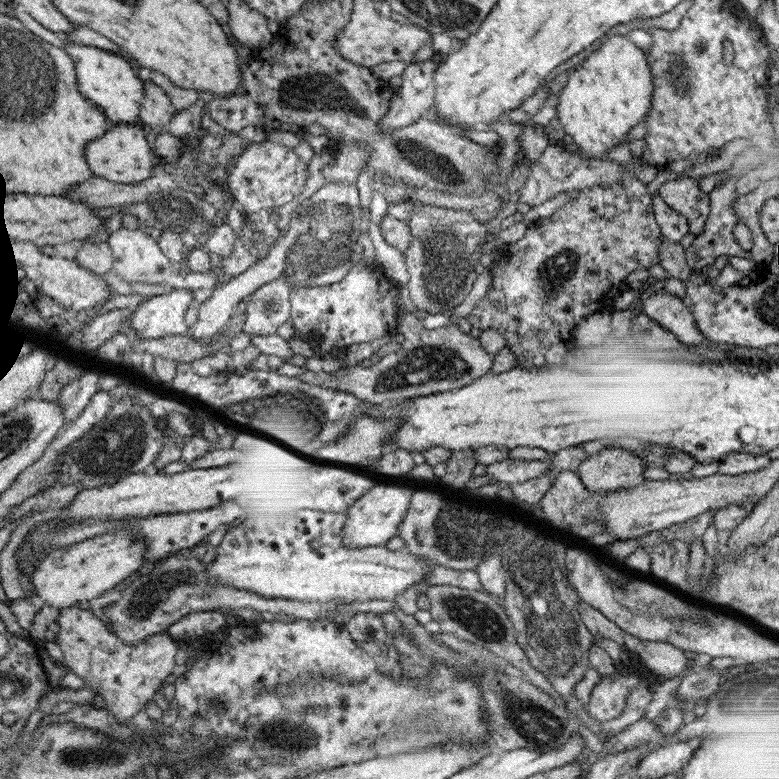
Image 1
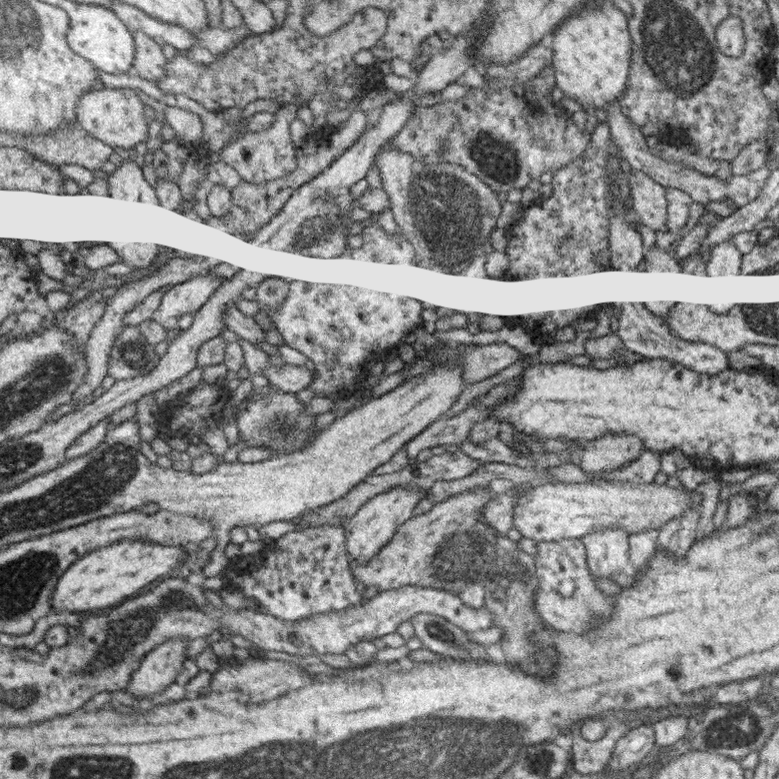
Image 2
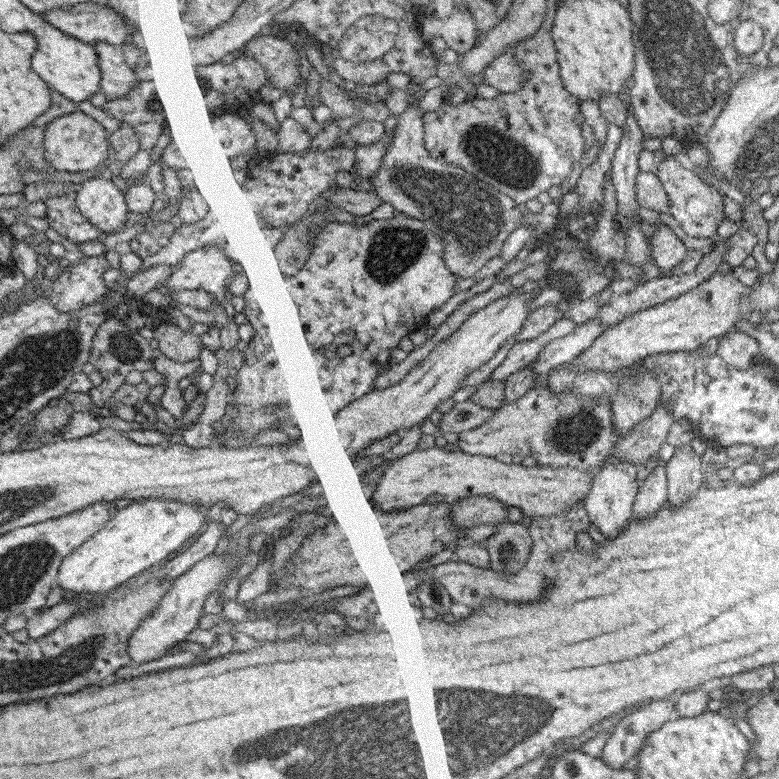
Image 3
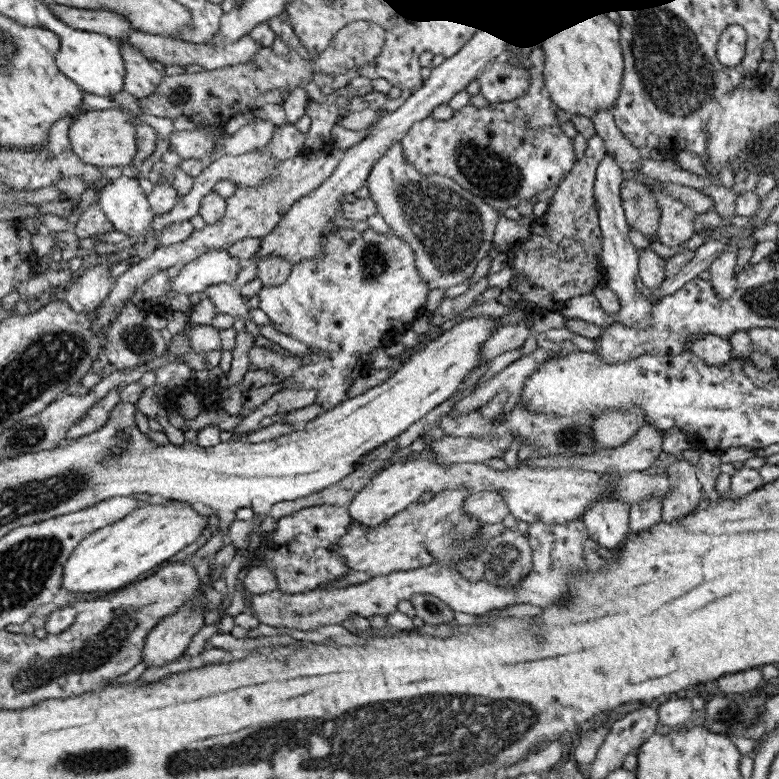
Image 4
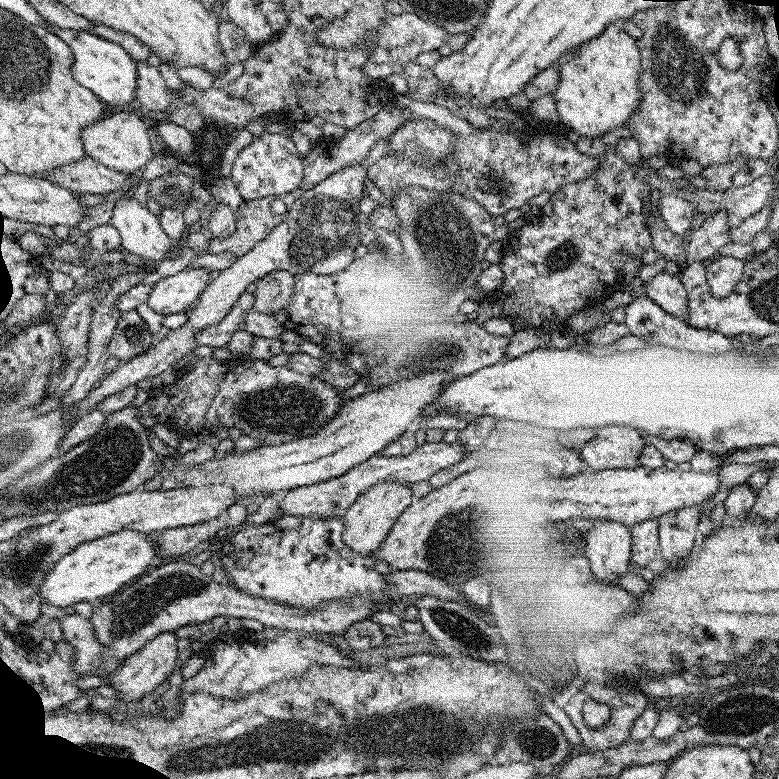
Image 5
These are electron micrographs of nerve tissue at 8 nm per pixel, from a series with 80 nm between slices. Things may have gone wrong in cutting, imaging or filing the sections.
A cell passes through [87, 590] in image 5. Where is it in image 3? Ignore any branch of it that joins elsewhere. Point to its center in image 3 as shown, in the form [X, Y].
[134, 537]

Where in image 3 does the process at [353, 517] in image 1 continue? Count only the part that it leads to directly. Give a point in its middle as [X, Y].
[537, 492]

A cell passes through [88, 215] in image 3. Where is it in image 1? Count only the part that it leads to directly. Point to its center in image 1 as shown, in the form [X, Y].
[135, 256]

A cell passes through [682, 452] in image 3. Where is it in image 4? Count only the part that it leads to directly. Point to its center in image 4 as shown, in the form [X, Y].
[684, 495]

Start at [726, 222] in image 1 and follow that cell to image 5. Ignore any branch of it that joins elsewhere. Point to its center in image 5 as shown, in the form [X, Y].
[708, 240]

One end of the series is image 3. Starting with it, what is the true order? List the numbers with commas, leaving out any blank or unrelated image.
3, 4, 2, 5, 1

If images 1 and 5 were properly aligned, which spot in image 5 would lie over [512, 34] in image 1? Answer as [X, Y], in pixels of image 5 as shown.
[513, 31]

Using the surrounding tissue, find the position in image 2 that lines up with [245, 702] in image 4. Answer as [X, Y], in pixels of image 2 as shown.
[243, 723]

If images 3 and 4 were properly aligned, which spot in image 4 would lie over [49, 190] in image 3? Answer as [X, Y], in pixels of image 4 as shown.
[68, 183]

